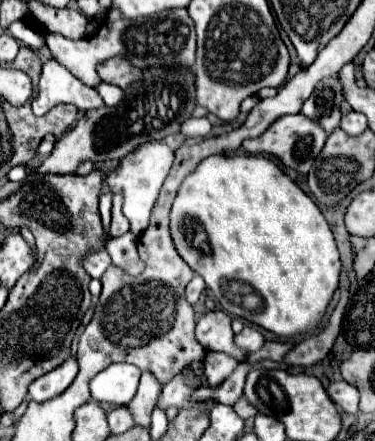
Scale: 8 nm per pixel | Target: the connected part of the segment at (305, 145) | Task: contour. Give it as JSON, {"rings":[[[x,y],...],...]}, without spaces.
{"rings":[[[297,113],[297,115],[287,115],[287,117],[277,119],[263,135],[259,135],[255,139],[243,141],[243,149],[249,155],[273,155],[285,167],[295,169],[297,173],[305,175],[305,173],[309,173],[315,157],[321,153],[321,149],[325,145],[325,139],[327,139],[327,135],[325,135],[325,131],[317,123],[313,123],[305,115]]]}

